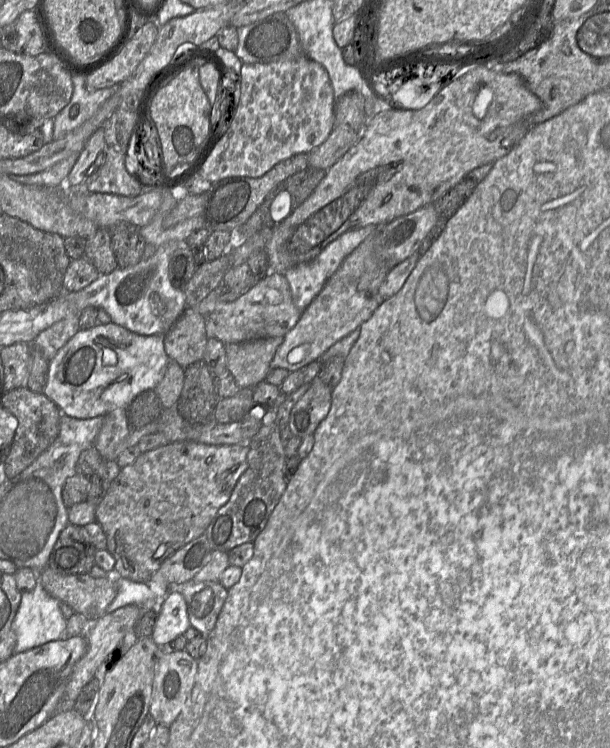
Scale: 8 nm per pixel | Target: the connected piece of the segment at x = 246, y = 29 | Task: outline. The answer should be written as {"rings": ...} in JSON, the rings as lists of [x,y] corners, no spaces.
{"rings":[[[285,12],[239,28],[238,37],[235,53],[246,64],[267,64],[303,55],[296,29]]]}

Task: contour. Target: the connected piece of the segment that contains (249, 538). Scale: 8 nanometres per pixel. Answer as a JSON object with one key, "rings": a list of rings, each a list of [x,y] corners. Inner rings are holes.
{"rings":[[[264,423],[249,443],[248,467],[239,478],[227,503],[210,522],[206,536],[213,550],[229,552],[244,543],[254,542],[265,528],[269,517],[287,486],[284,475],[286,462],[279,428],[274,423]]]}

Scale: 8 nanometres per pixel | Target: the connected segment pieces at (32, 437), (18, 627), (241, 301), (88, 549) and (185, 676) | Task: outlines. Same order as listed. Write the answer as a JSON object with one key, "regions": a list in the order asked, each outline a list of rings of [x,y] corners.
{"regions":[[[[26,385],[11,391],[5,391],[1,398],[1,404],[18,420],[15,436],[4,462],[6,476],[8,479],[12,479],[31,465],[56,440],[60,431],[62,412],[43,393],[35,393]]],[[[40,583],[32,591],[21,593],[20,606],[13,620],[13,630],[16,634],[14,654],[62,639],[66,631],[66,621],[60,602],[50,596]]],[[[272,272],[255,282],[234,301],[203,299],[195,308],[203,316],[207,337],[225,345],[262,338],[284,337],[297,323],[301,312],[295,306],[283,272]]],[[[69,524],[60,533],[46,567],[61,575],[90,573],[96,551],[84,539],[82,527]]],[[[163,649],[158,661],[157,670],[153,679],[149,714],[157,725],[169,728],[182,712],[191,696],[198,670],[197,660],[186,650],[170,651]]]]}

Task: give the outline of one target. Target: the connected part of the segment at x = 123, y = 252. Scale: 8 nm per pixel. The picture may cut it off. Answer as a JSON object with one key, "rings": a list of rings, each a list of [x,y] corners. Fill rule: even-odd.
{"rings":[[[120,222],[105,228],[109,230],[118,267],[133,266],[142,260],[145,241],[140,234],[140,228],[129,222]]]}

